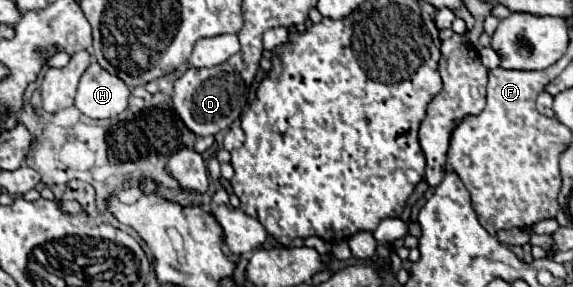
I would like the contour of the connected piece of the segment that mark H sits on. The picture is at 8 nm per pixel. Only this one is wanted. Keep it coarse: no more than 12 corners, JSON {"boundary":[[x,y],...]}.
{"boundary":[[96,61],[76,107],[90,119],[128,109],[130,87]]}

